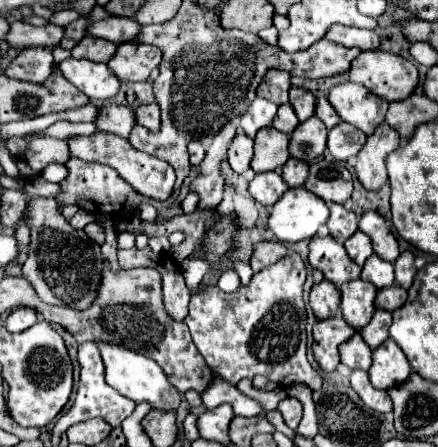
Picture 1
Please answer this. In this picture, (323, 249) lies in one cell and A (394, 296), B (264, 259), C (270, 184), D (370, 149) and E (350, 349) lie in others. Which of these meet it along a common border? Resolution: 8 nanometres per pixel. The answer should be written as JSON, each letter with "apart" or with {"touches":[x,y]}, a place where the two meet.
{"A":"apart","B":"apart","C":"apart","D":"apart","E":"apart"}

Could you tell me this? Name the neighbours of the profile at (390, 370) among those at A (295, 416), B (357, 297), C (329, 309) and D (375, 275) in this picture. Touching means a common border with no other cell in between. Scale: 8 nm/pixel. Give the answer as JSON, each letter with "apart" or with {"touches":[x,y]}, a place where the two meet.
{"A":"apart","B":"apart","C":"apart","D":"apart"}

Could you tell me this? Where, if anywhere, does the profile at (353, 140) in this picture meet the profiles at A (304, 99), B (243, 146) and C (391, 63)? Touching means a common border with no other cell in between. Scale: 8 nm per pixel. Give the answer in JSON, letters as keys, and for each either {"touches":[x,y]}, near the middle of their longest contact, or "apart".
{"A":"apart","B":"apart","C":"apart"}

